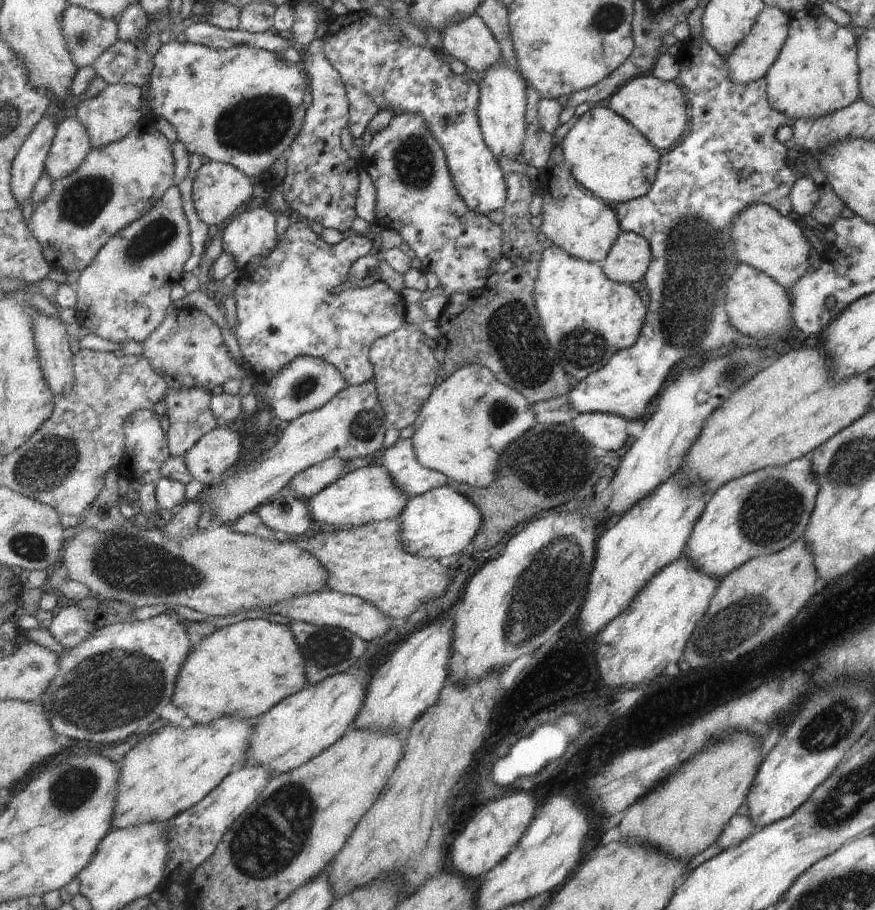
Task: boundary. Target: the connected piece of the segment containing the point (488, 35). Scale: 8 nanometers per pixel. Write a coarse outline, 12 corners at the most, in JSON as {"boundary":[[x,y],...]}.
{"boundary":[[478,14],[450,24],[444,53],[479,76],[504,59]]}

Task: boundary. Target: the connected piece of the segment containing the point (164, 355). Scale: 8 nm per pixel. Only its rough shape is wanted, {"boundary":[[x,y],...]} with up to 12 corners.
{"boundary":[[173,309],[143,344],[169,388],[243,380],[223,330]]}

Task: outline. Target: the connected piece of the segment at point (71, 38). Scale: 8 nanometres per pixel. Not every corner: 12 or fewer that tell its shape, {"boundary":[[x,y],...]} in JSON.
{"boundary":[[67,6],[62,22],[78,67],[119,41],[118,19]]}

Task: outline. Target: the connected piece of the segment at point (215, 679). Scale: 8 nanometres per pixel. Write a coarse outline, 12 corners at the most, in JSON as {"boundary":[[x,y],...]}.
{"boundary":[[247,619],[195,641],[172,704],[253,720],[308,686],[292,628]]}

